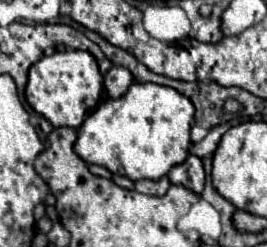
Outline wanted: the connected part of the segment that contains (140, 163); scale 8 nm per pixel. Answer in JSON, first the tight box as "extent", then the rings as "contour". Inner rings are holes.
{"extent":[75,82,195,180],"contour":[[[133,82],[129,90],[117,100],[105,100],[93,110],[77,130],[75,152],[87,162],[105,166],[109,172],[119,172],[127,178],[159,180],[173,166],[189,156],[189,130],[195,108],[189,98],[175,88]]]}

